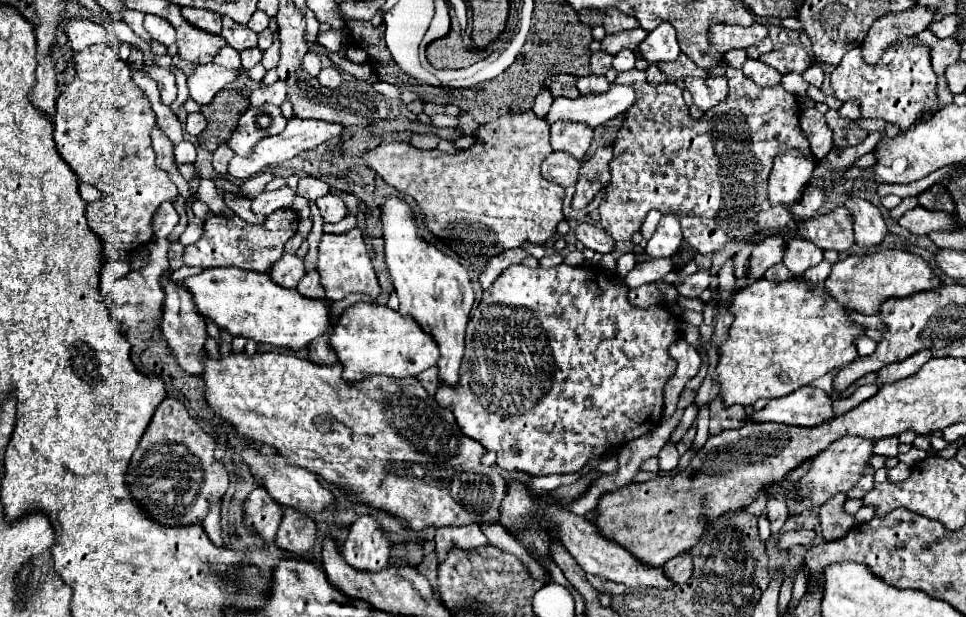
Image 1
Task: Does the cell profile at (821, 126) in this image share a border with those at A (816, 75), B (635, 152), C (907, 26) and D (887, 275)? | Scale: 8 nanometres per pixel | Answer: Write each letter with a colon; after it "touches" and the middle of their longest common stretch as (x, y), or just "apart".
A: apart
B: touches (804, 133)
C: apart
D: apart

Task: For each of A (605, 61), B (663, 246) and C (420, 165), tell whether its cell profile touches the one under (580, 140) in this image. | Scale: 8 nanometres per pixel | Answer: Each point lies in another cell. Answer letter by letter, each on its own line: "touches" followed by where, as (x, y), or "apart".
A: apart
B: apart
C: touches (549, 139)

